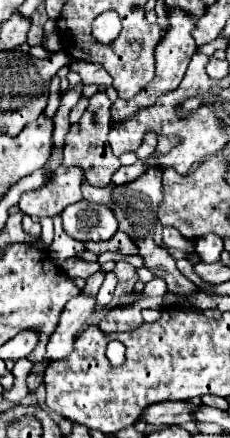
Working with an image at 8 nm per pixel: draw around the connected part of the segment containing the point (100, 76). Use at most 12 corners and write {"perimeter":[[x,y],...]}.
{"perimeter":[[70,63],[84,85],[110,87],[112,79],[96,63]]}

